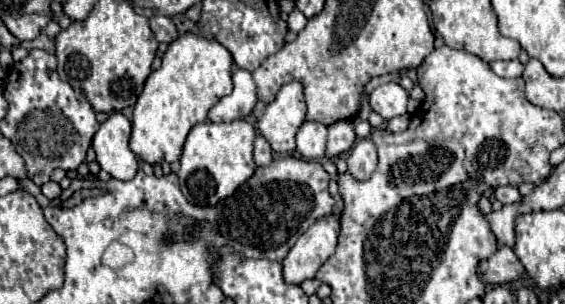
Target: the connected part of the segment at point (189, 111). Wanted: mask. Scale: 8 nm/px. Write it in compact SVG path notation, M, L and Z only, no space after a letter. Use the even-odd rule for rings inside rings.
M182 33L178 39L174 39L168 47L168 51L162 57L162 65L158 71L154 71L144 85L144 91L140 93L136 105L134 105L134 119L132 119L132 137L130 137L130 149L148 163L162 163L162 161L178 161L182 155L182 145L186 135L196 123L206 121L206 113L212 105L216 105L224 95L232 93L232 67L234 59L232 53L218 43L216 39L206 39L196 33Z

